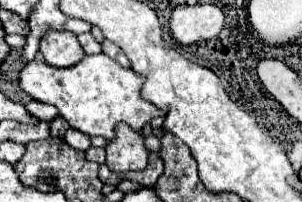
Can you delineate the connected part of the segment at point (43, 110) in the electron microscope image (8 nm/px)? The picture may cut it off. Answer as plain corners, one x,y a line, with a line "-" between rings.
29,101
27,105
25,105
25,109
31,113
31,115
35,115
35,117
39,117
41,121
51,121
51,119
55,119
57,115
59,115
59,111
55,109
55,107
51,107
51,105
47,105
47,103
39,103
39,101

